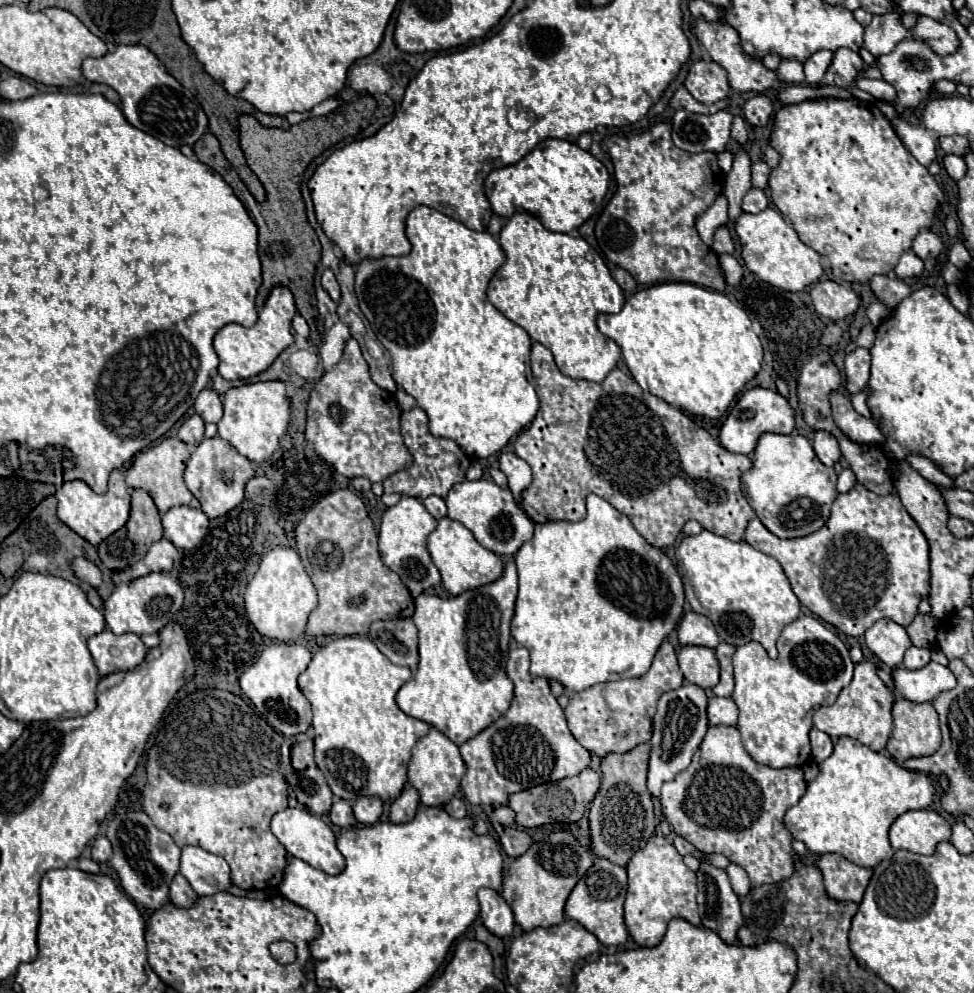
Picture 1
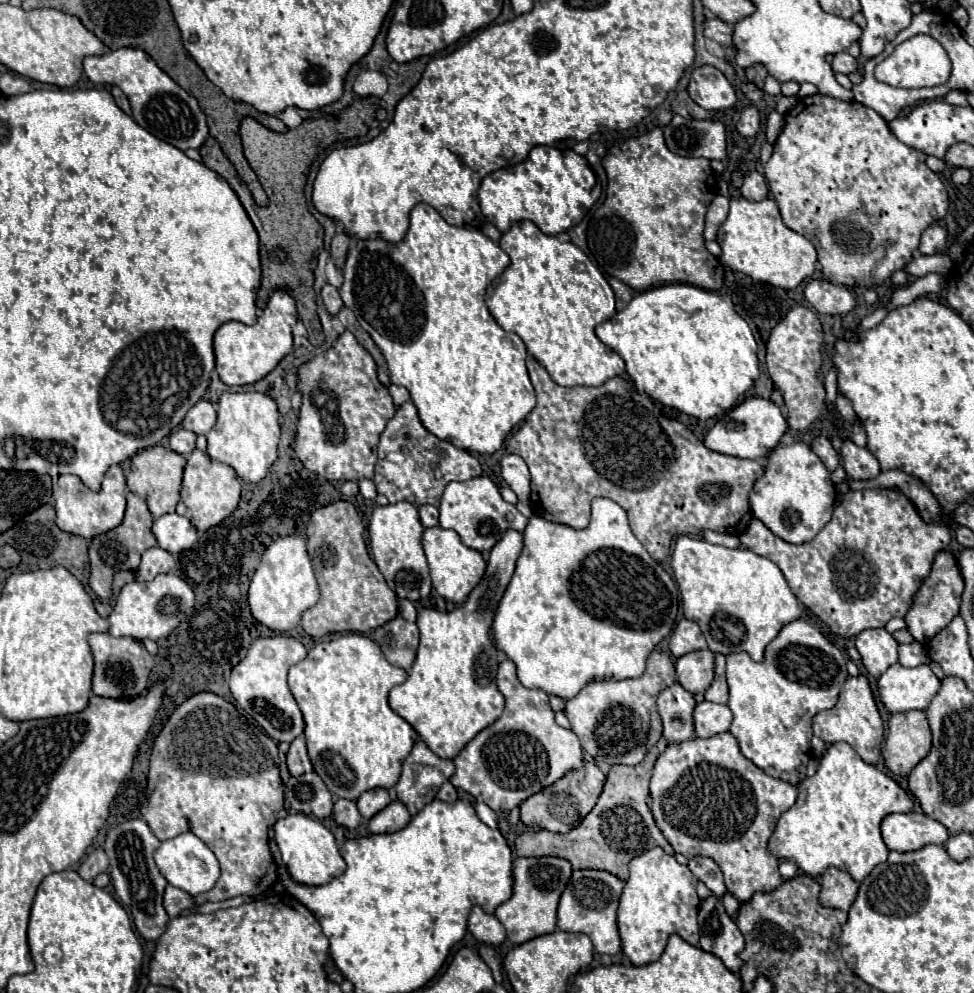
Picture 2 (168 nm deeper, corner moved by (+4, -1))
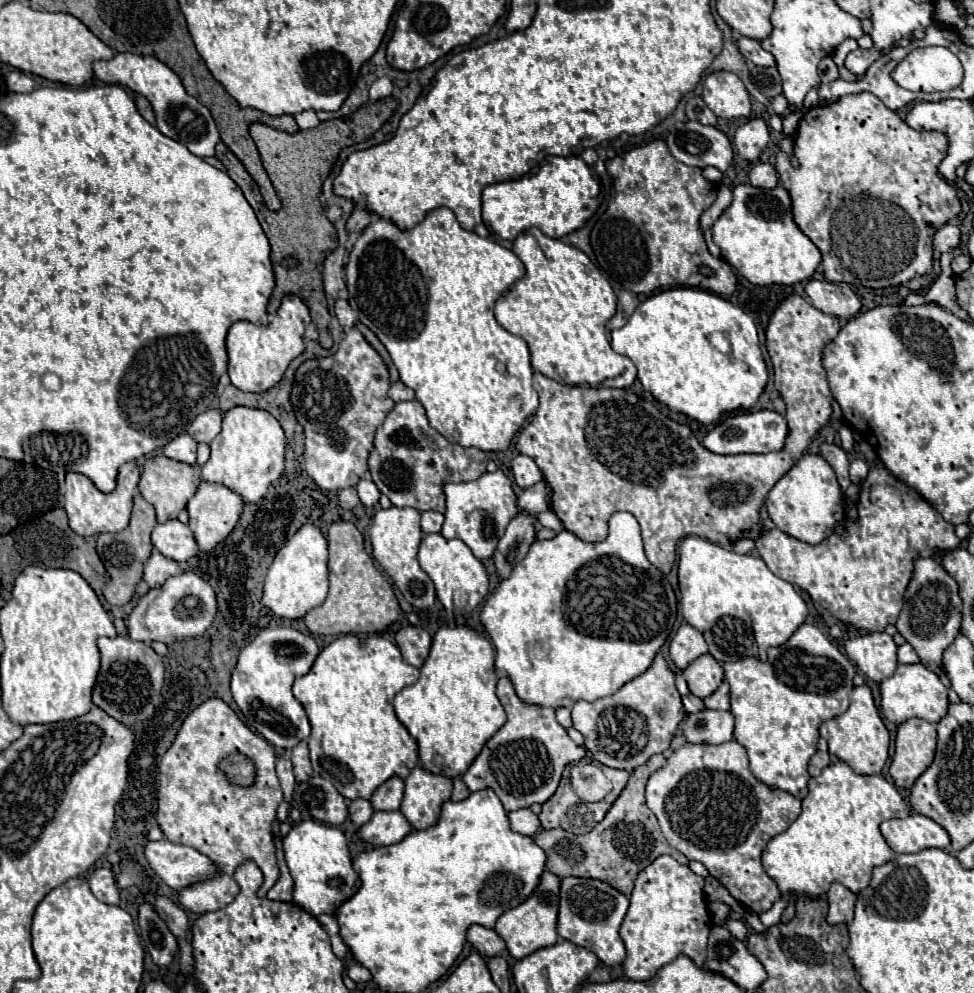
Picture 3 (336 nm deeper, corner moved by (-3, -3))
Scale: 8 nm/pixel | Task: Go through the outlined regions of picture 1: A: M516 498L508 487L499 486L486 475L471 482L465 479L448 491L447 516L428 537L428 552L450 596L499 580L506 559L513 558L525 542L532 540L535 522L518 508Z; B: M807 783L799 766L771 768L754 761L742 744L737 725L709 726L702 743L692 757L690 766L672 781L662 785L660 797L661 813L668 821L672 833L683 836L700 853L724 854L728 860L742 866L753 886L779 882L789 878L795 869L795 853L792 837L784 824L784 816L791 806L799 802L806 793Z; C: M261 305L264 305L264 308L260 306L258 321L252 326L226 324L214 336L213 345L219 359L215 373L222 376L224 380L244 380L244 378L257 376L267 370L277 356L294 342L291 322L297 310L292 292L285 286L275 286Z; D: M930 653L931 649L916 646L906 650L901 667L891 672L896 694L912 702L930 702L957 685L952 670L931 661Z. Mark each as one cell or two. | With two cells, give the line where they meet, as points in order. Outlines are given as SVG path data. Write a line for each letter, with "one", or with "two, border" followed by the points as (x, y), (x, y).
A: two, border (447, 517), (460, 521), (480, 543), (506, 558)
B: one
C: one
D: two, border (931, 661), (916, 669), (901, 667)

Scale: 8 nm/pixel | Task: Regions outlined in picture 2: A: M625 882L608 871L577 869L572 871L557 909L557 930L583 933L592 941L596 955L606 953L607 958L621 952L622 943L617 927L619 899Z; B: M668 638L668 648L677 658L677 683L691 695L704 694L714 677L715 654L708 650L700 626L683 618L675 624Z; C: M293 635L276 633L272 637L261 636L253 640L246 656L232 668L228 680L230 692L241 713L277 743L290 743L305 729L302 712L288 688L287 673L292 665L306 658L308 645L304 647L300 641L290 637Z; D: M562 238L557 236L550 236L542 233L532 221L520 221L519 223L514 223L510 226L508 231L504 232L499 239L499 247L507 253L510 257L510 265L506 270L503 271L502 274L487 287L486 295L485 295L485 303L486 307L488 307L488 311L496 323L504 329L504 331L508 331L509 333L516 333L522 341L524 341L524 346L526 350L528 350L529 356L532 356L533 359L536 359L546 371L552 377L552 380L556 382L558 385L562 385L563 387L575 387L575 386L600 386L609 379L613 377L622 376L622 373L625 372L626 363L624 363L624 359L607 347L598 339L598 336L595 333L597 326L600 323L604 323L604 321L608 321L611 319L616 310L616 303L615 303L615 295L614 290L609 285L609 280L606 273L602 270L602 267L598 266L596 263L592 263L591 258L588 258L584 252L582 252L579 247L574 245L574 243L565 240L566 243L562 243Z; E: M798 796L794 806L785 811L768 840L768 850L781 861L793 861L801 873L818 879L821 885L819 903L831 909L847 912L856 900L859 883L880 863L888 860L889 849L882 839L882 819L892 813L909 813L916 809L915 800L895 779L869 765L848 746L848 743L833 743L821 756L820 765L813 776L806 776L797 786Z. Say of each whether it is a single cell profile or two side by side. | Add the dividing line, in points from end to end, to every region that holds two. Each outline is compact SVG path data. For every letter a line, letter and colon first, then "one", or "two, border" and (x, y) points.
A: one
B: two, border (706, 648), (692, 650), (677, 658)
C: one
D: one
E: two, border (818, 879), (830, 866), (835, 866), (844, 870), (858, 884)

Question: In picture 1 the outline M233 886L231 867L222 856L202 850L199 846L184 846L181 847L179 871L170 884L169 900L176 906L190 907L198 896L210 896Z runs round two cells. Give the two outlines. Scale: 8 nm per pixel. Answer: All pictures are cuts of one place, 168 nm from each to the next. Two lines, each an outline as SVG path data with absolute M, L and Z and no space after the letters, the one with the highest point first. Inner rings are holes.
M199 846L181 847L179 871L198 896L210 896L235 886L228 862Z
M178 871L170 884L169 900L176 906L190 907L196 898L198 898L198 894L194 892L187 878Z

